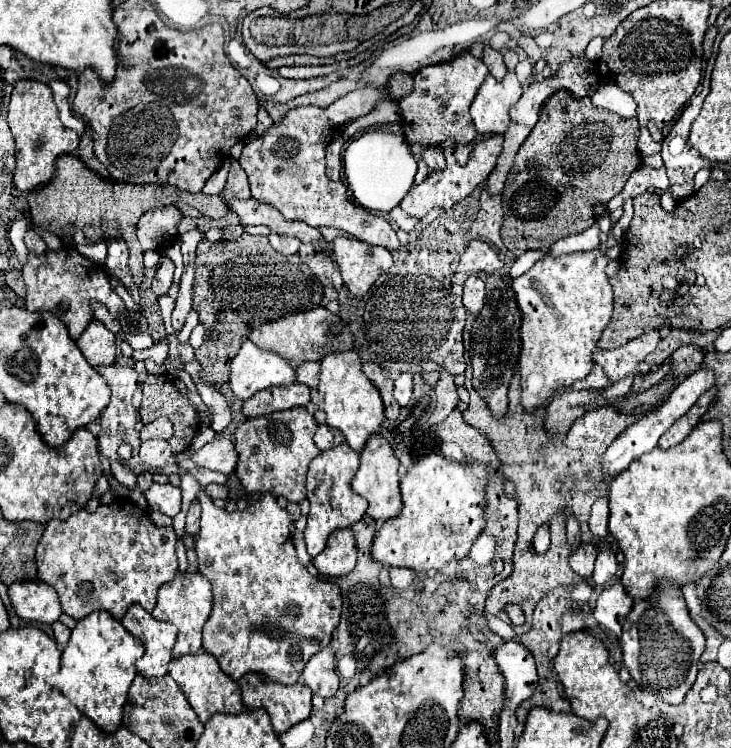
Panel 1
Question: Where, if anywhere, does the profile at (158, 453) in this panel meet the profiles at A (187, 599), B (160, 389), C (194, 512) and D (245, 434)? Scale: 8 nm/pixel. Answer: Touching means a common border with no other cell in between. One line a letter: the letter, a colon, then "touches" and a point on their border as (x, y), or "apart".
A: apart
B: touches (171, 447)
C: apart
D: apart

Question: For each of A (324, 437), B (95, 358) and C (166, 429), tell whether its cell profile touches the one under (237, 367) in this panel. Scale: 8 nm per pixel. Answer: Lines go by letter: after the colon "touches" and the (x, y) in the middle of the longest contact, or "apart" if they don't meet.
A: apart
B: apart
C: apart

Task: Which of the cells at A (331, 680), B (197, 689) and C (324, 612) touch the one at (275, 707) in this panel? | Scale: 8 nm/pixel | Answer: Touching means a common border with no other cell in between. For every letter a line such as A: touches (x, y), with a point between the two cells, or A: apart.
A: touches (307, 685)
B: touches (241, 694)
C: touches (268, 677)

